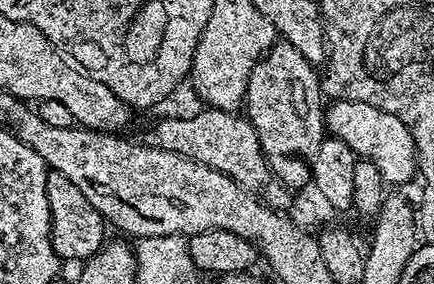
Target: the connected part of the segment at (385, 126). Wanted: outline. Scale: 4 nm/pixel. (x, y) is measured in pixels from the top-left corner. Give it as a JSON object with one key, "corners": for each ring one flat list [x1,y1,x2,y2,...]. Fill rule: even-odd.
{"corners":[[338,98,328,103,324,120,326,131,343,140,347,148,357,153,358,159,375,164,387,184,409,182,415,178,418,173,415,144,407,124,403,124,399,116,391,116,391,112,383,112,383,108,375,108,366,102]]}

